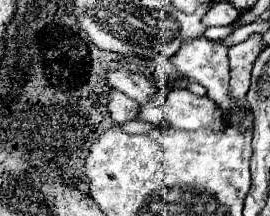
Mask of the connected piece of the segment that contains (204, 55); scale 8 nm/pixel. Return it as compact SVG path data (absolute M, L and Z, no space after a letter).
M199 38L189 40L183 48L171 58L171 64L183 74L191 76L195 82L203 84L221 108L235 108L235 100L227 96L229 92L229 46L223 46L215 40Z

